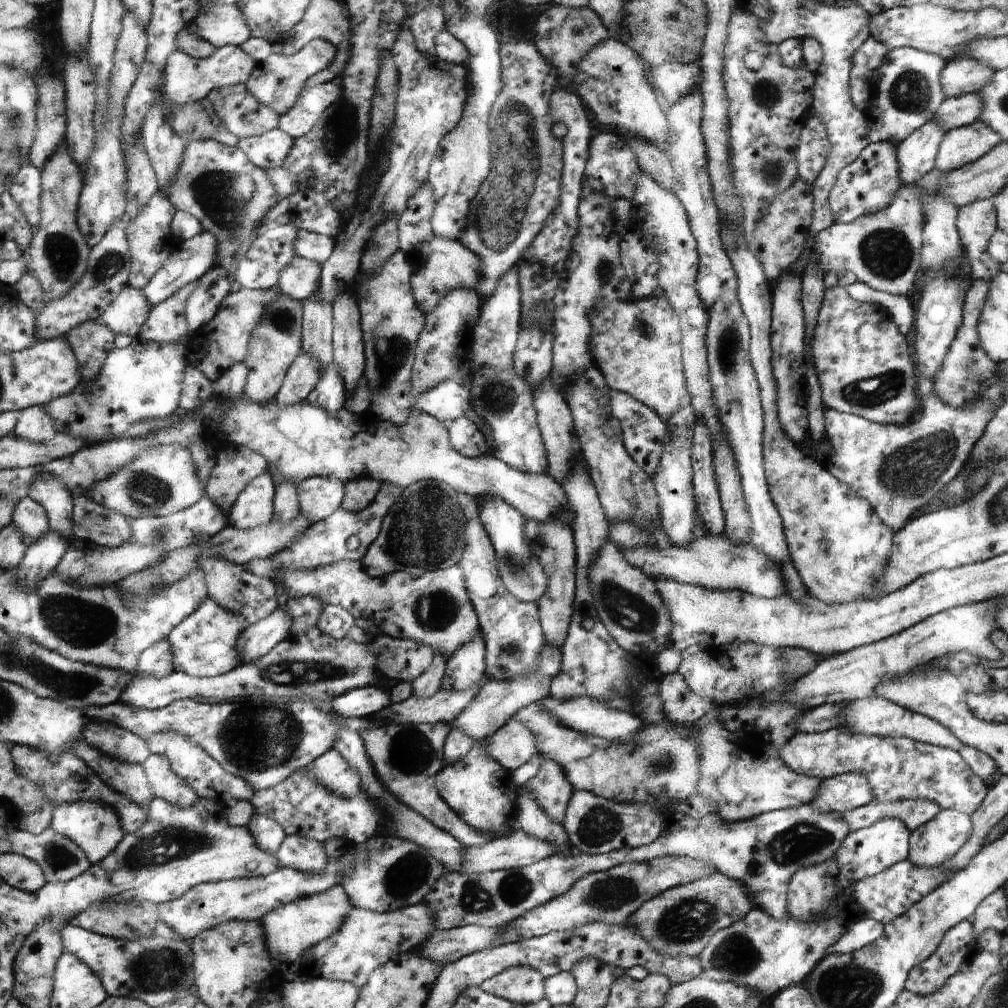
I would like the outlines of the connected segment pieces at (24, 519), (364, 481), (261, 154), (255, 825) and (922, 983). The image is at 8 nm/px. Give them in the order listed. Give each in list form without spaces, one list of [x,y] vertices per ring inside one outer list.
[[[24,498],[18,504],[18,512],[16,512],[16,522],[20,522],[22,530],[28,534],[28,542],[38,542],[44,534],[50,534],[50,517],[48,511],[41,502],[36,502],[34,498]]]
[[[356,478],[346,483],[343,489],[343,502],[339,508],[344,512],[360,512],[371,505],[382,488],[381,482],[374,482],[374,478]]]
[[[274,128],[262,136],[244,138],[240,142],[240,148],[246,150],[248,158],[252,158],[252,162],[256,162],[256,166],[264,168],[274,162],[284,162],[284,158],[288,156],[288,150],[292,148],[292,142],[294,140],[288,134]]]
[[[254,814],[247,827],[254,836],[256,844],[262,846],[262,850],[278,852],[280,846],[287,840],[287,833],[279,822],[266,814]]]
[[[971,920],[962,921],[954,929],[948,930],[938,945],[938,950],[927,961],[911,970],[907,989],[920,996],[942,990],[970,955],[974,945],[973,934]]]

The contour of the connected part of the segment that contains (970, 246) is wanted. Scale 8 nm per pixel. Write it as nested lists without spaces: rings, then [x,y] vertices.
[[[982,199],[960,207],[956,218],[963,250],[970,262],[970,279],[989,280],[1002,266],[988,254],[988,242],[998,229],[998,209],[993,199]]]

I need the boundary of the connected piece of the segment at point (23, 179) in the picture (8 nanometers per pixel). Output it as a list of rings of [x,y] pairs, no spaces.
[[[33,162],[24,164],[20,169],[20,178],[16,180],[16,186],[12,186],[14,200],[22,206],[22,210],[28,214],[32,226],[38,226],[42,220],[42,172]]]

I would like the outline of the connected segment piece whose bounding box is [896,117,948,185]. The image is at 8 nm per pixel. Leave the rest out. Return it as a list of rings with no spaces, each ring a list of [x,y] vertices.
[[[932,118],[922,128],[915,130],[910,137],[897,144],[896,158],[900,166],[900,180],[904,185],[914,184],[935,168],[940,142],[948,130]]]

